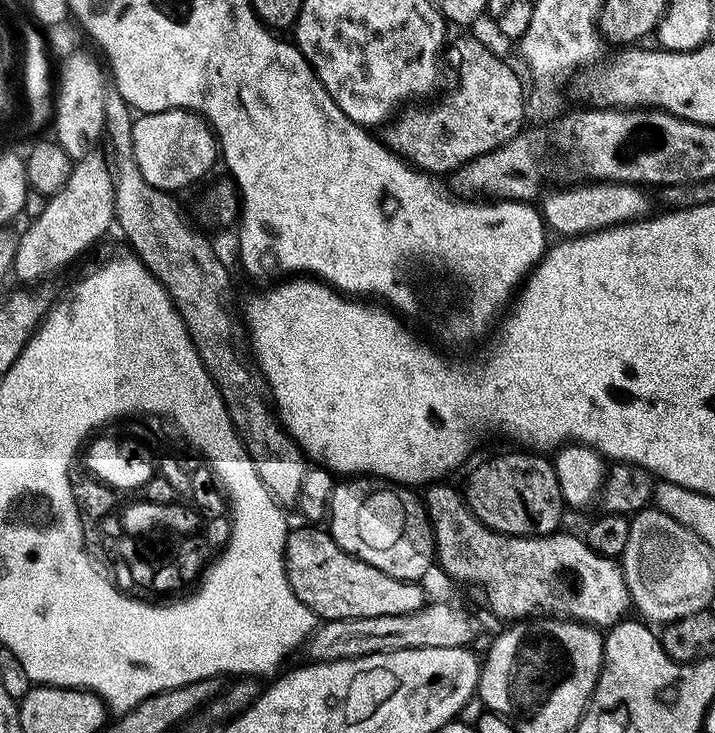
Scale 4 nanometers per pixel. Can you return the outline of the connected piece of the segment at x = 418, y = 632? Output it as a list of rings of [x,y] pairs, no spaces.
[[[428,602],[423,608],[414,610],[410,614],[382,614],[379,618],[325,620],[312,631],[306,641],[307,659],[312,662],[353,660],[359,656],[394,650],[467,648],[475,645],[476,635],[479,632],[480,624],[470,613],[463,612],[452,604]]]

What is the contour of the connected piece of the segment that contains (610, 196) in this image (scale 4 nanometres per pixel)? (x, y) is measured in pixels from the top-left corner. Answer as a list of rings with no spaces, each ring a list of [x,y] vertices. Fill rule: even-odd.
[[[576,182],[573,188],[560,188],[544,200],[542,215],[545,225],[564,238],[587,236],[589,232],[601,232],[604,228],[615,228],[618,224],[630,224],[634,220],[643,220],[653,211],[652,200],[645,189],[638,184],[613,184],[611,182]]]

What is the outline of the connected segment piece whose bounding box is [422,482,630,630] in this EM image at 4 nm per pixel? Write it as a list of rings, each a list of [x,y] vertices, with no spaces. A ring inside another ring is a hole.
[[[436,482],[427,489],[428,493],[423,493],[422,499],[425,508],[428,510],[428,521],[432,523],[432,539],[434,541],[434,560],[446,575],[452,580],[457,580],[460,584],[473,584],[474,587],[480,588],[480,592],[484,595],[484,600],[488,603],[488,608],[500,620],[508,620],[504,622],[519,622],[535,617],[537,614],[547,614],[552,618],[567,618],[570,620],[579,620],[581,624],[591,624],[597,629],[604,630],[614,624],[619,624],[625,619],[626,613],[629,611],[630,601],[628,598],[628,587],[624,584],[624,570],[619,563],[611,556],[603,556],[598,554],[588,545],[587,539],[571,536],[565,530],[557,531],[551,536],[506,536],[503,532],[495,532],[492,528],[488,528],[480,519],[468,509],[468,505],[461,493],[456,492],[452,488],[447,488],[447,483]]]

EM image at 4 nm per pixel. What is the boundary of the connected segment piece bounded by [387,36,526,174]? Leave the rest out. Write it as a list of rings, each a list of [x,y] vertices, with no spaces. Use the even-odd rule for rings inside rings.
[[[464,36],[453,46],[452,60],[456,63],[457,74],[460,75],[456,89],[445,100],[440,100],[437,104],[430,105],[429,108],[406,109],[400,117],[397,115],[387,125],[390,129],[390,136],[396,140],[396,142],[390,141],[387,144],[388,147],[407,160],[409,164],[429,174],[451,173],[466,162],[521,135],[523,129],[520,127],[524,124],[524,104],[526,108],[524,84],[520,81],[519,74],[502,57],[495,56],[482,41],[475,40],[472,36]]]

